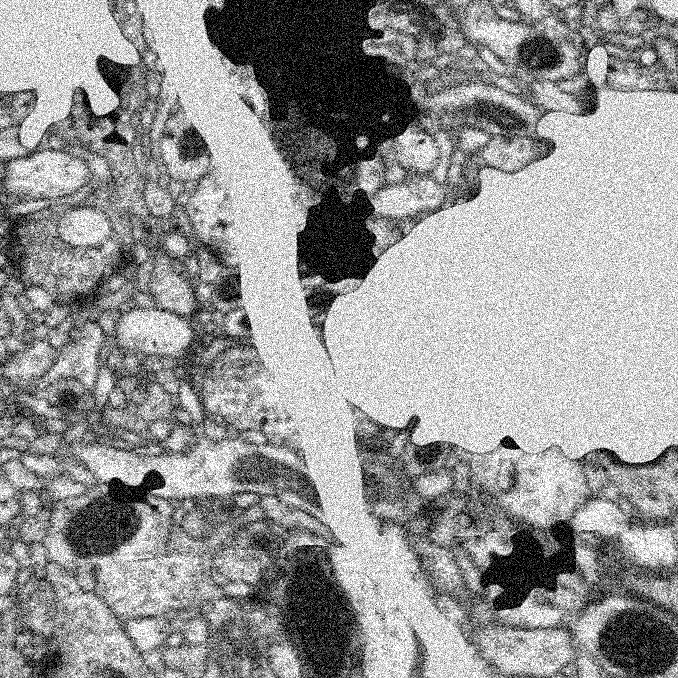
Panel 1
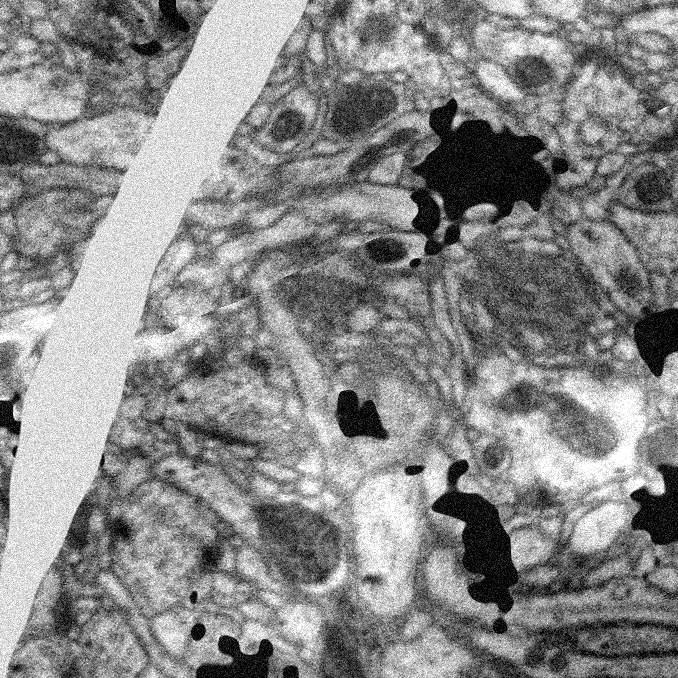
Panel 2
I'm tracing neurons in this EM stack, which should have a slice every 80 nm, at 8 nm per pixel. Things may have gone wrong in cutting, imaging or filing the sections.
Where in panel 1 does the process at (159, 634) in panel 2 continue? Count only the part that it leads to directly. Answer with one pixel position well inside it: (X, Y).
(148, 632)

